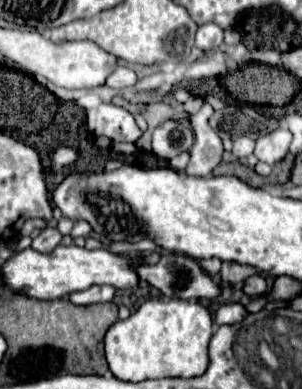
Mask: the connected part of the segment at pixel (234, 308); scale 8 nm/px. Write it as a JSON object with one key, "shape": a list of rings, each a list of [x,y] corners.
{"shape":[[[224,304],[218,308],[216,312],[216,324],[234,324],[234,322],[242,322],[242,318],[246,318],[246,308],[242,304]]]}

